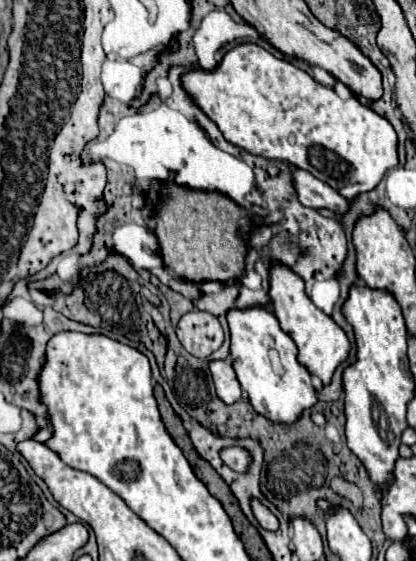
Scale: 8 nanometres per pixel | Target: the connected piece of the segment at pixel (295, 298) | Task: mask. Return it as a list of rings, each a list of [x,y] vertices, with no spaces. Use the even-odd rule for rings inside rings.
[[[275,264],[275,268],[271,268],[269,296],[283,332],[287,332],[297,344],[299,364],[303,364],[309,370],[309,374],[317,376],[325,386],[331,384],[333,372],[341,362],[347,360],[351,350],[351,342],[347,334],[333,322],[331,316],[327,316],[309,300],[309,296],[305,294],[303,280],[299,280],[299,276],[295,276],[295,272],[291,272],[289,268],[283,268],[283,264]]]

